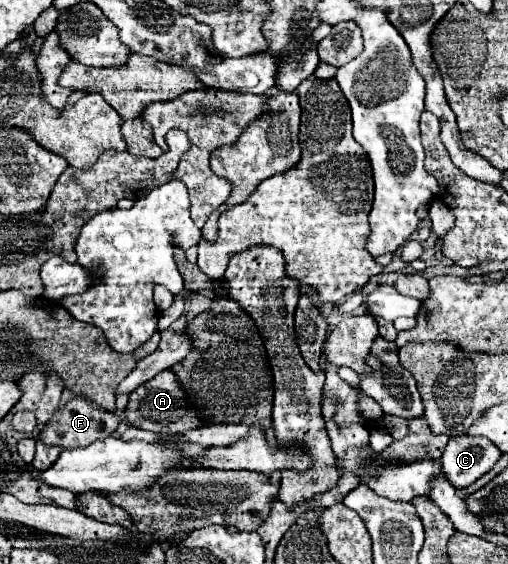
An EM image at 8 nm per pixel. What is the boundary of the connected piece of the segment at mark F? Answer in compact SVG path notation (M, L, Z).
M74 396L70 402L66 402L64 408L60 408L56 412L56 416L44 424L42 432L40 432L40 440L46 446L60 446L62 450L72 450L72 448L84 448L90 446L96 440L104 440L108 436L112 436L116 432L120 424L120 416L114 412L108 412L96 404L92 404L90 400L82 398L82 396Z

